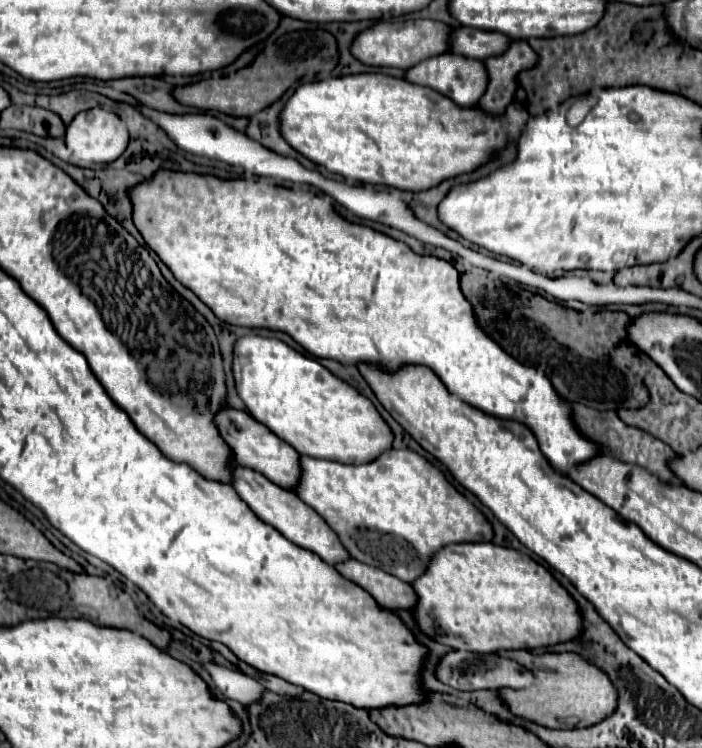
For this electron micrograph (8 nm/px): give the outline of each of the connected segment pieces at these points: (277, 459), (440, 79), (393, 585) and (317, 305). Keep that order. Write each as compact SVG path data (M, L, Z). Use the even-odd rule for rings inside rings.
M223 408L215 416L215 422L219 424L221 436L231 446L239 466L257 470L265 478L269 478L271 482L275 482L277 486L283 486L287 490L297 488L297 484L299 484L299 454L293 450L293 446L289 446L287 442L277 438L277 434L273 434L267 426L259 424L247 412L239 412L239 410L233 410L233 408Z
M441 54L435 58L427 58L411 70L407 70L405 78L415 84L429 86L441 92L443 96L449 96L459 106L475 106L483 96L483 90L487 88L487 70L483 70L483 60L463 58L459 54Z
M347 560L343 564L337 564L335 568L347 580L363 586L383 608L409 610L411 606L415 606L415 590L411 590L411 584L401 582L399 578L395 578L379 568L361 564L357 560Z
M157 170L149 180L141 182L139 186L135 186L135 190L131 190L131 202L133 202L133 224L141 232L147 246L169 266L173 276L183 286L193 290L199 296L199 300L203 300L213 310L213 314L219 320L235 324L235 326L269 328L269 330L287 332L309 354L313 354L317 358L335 358L343 364L377 362L387 370L395 370L397 366L403 366L403 364L425 364L425 366L433 368L435 374L445 382L445 386L453 394L463 398L463 402L467 402L467 404L471 404L471 406L475 406L475 408L479 408L479 410L483 410L491 416L499 416L499 418L505 418L505 420L517 420L517 422L523 422L525 426L529 426L533 430L533 434L537 436L537 440L539 440L541 452L545 454L545 458L559 472L567 472L577 462L585 462L585 460L599 454L597 444L589 442L575 428L575 424L571 420L569 404L563 398L559 398L559 394L555 392L555 388L551 386L547 376L537 372L533 367L523 366L523 364L515 362L489 336L485 336L483 330L475 324L471 304L465 300L465 296L459 290L459 272L447 260L441 260L441 258L435 258L435 256L419 256L407 244L397 242L391 236L385 236L381 232L375 232L373 228L343 220L343 216L339 216L333 210L331 202L327 202L325 198L321 198L321 196L309 192L309 190L299 190L299 188L293 190L293 188L273 186L265 180L221 180L221 178L215 178L215 176L201 176L201 174L193 174L193 172Z

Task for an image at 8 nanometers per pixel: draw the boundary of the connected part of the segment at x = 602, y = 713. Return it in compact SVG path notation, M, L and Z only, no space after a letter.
M511 650L511 658L517 660L521 666L531 668L535 672L539 682L549 682L549 688L539 688L537 694L531 694L531 690L499 690L503 700L509 704L511 712L523 718L529 718L541 726L547 728L563 728L563 730L573 730L573 728L587 728L603 722L611 710L615 710L617 694L615 686L611 686L611 680L603 670L597 666L591 666L585 658L573 652L565 654L541 654L535 656L527 650Z

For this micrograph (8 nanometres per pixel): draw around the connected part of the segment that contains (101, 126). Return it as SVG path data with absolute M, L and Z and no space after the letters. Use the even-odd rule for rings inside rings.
M91 108L91 110L79 112L73 118L73 122L67 126L65 142L75 160L113 162L125 152L125 148L129 144L129 130L127 130L125 122L111 108Z

